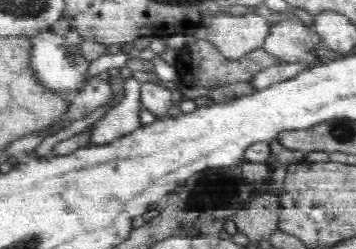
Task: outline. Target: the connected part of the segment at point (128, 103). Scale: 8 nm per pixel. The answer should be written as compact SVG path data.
M133 77L124 80L123 99L88 132L88 144L105 145L127 136L140 127L140 88Z

